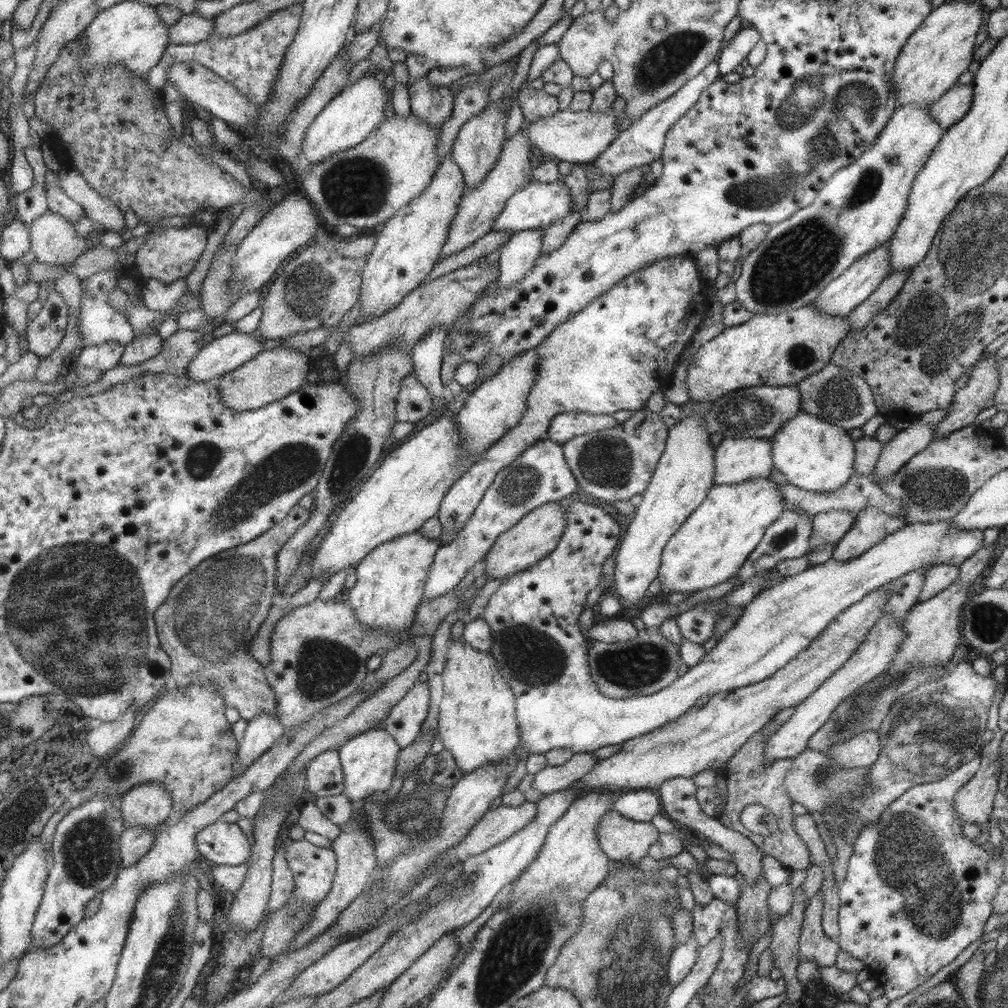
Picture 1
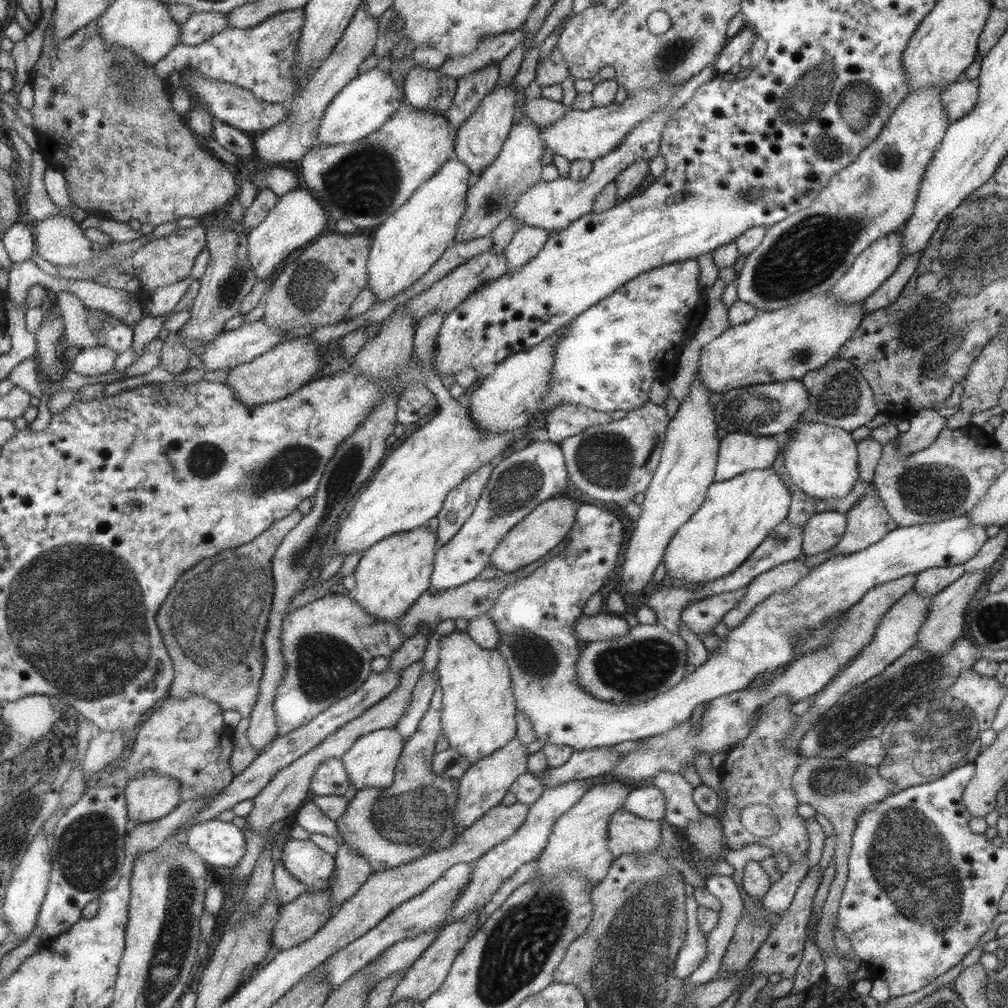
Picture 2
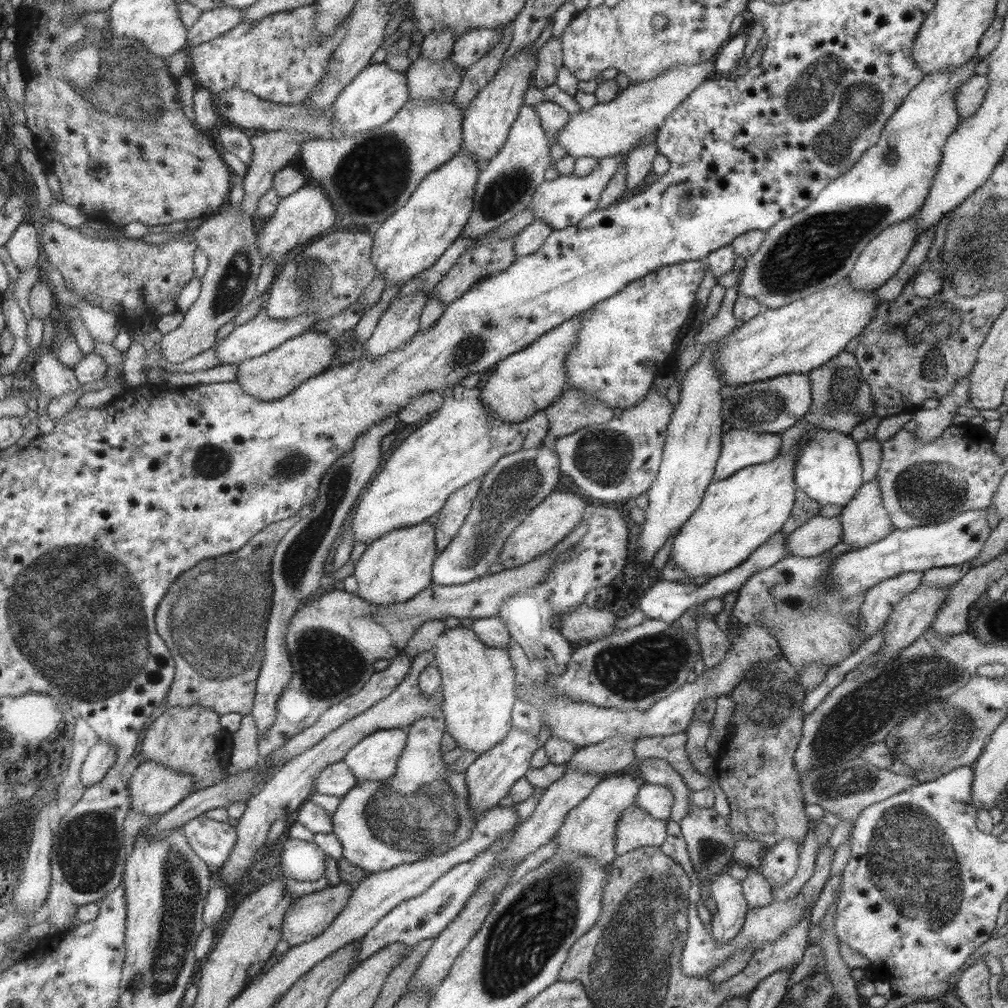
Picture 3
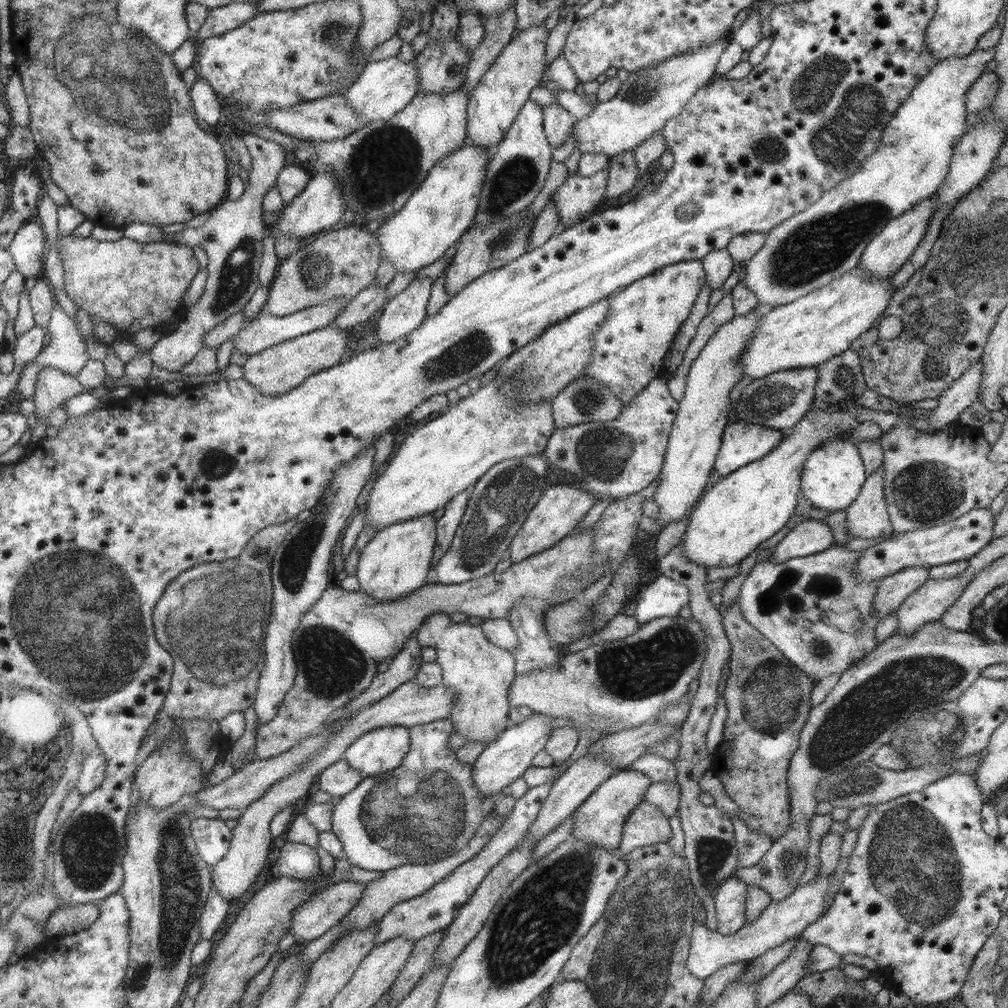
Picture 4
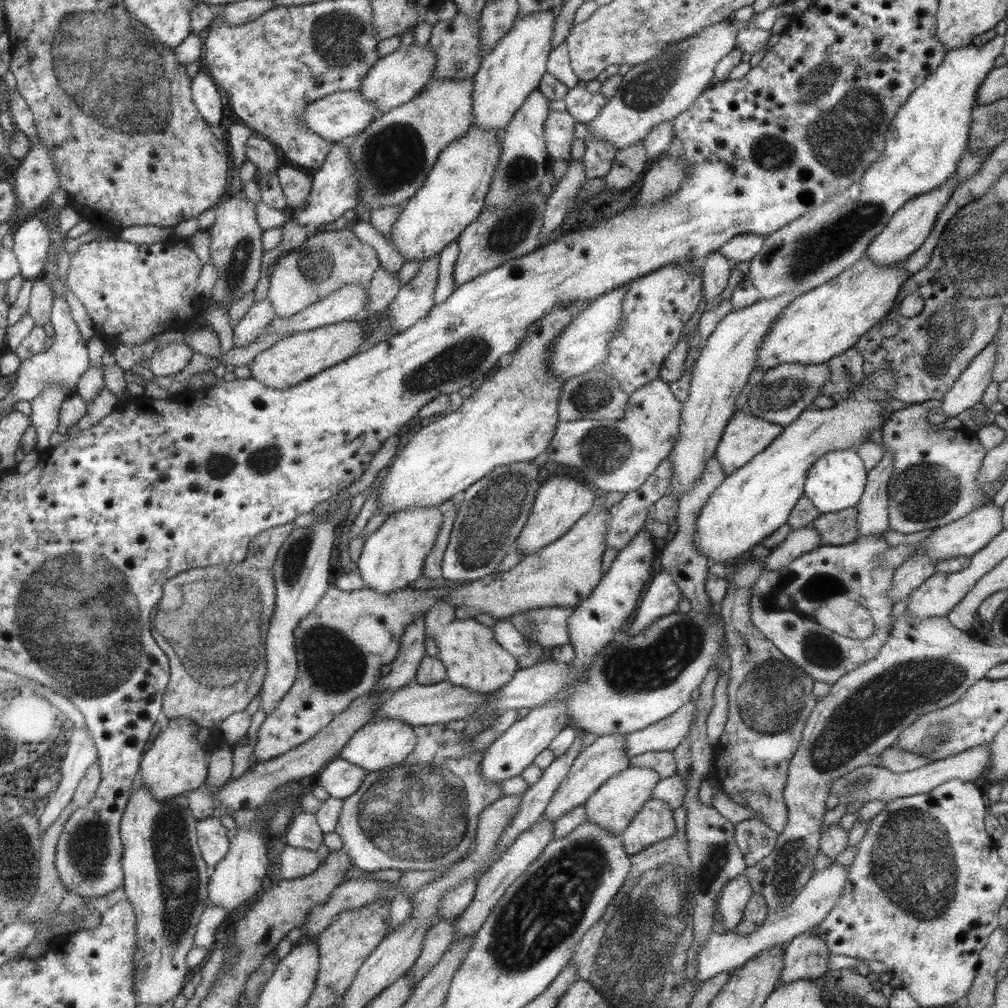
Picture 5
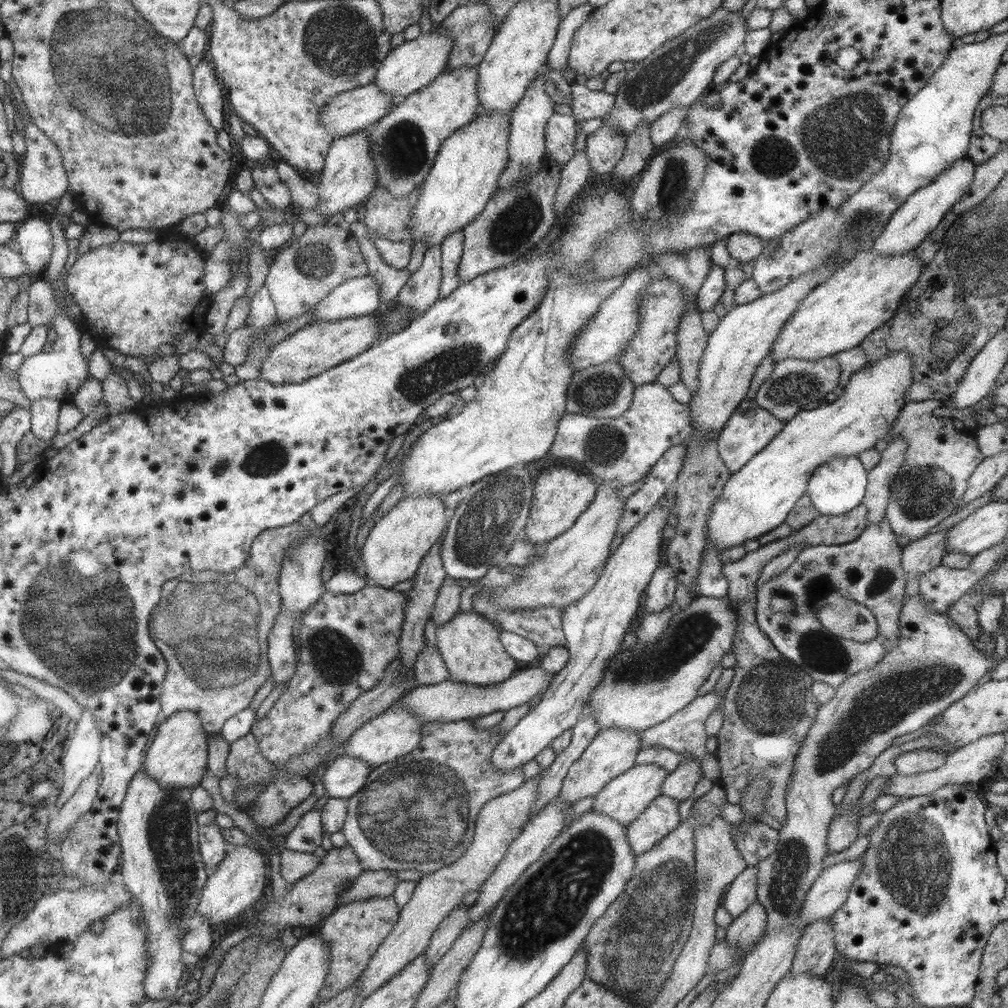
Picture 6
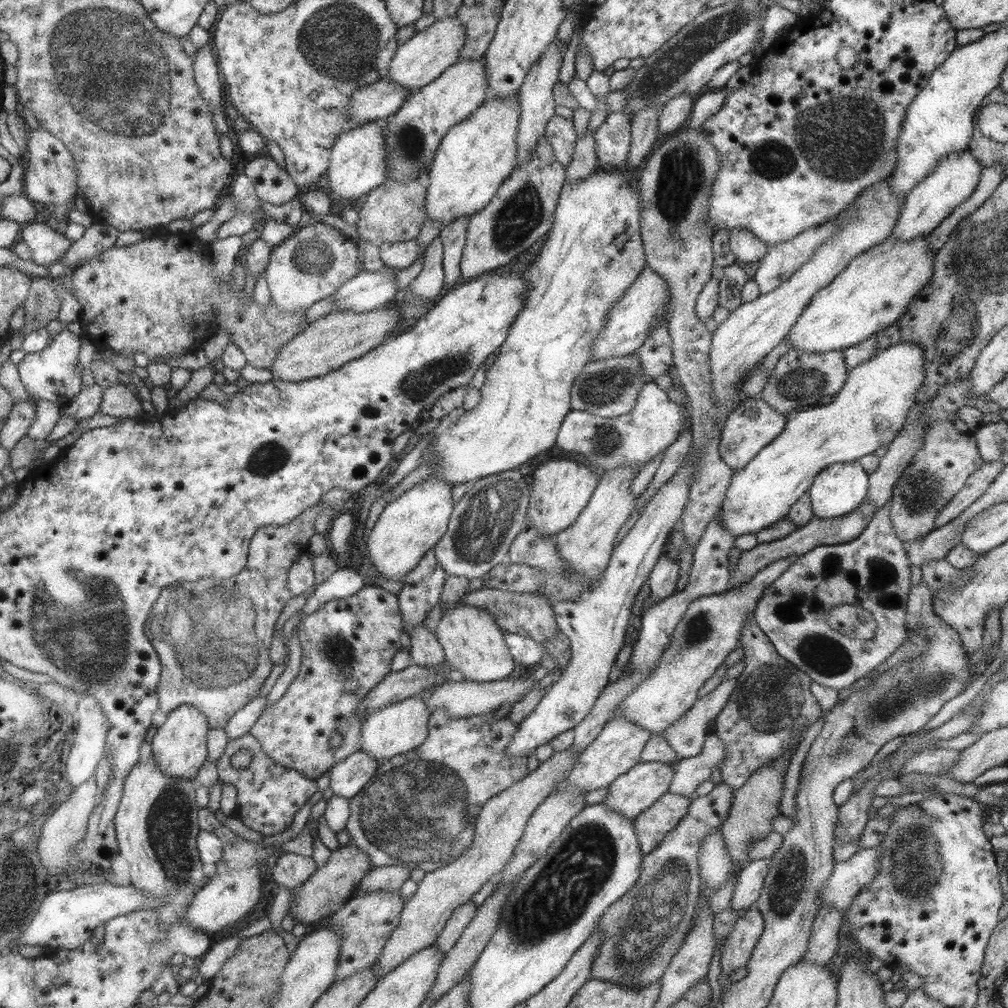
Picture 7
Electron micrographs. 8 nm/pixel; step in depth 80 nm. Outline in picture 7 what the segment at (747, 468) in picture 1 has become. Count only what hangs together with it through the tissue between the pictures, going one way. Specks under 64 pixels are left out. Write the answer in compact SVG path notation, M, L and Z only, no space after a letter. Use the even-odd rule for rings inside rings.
M759 397L743 399L727 414L721 424L718 448L721 460L734 471L741 470L783 430L787 417Z

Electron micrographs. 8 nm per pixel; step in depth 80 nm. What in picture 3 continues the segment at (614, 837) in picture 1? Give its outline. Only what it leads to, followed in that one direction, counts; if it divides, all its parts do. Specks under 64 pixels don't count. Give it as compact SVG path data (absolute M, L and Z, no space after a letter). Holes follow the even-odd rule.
M637 805L628 806L621 812L615 826L614 849L618 855L639 847L663 844L667 822L649 817Z

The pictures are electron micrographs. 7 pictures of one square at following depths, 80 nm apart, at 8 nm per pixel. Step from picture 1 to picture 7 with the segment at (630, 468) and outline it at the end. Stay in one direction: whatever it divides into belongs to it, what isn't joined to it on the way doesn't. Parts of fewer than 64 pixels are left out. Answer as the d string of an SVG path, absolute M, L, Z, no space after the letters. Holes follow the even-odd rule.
M650 380L642 386L635 406L627 414L607 418L571 409L561 422L554 444L563 454L585 456L589 468L599 477L612 468L620 468L621 465L631 467L637 474L640 466L665 450L677 438L677 433L687 419L689 407L681 408L675 402L669 401L666 392Z

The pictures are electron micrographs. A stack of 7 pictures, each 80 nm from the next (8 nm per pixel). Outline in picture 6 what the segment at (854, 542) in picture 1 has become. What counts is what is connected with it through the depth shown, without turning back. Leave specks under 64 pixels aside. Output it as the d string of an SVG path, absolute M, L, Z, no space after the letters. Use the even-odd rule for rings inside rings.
M893 437L881 452L879 462L868 470L866 491L861 504L867 507L866 526L878 523L886 514L893 477L903 464L907 442L901 437Z

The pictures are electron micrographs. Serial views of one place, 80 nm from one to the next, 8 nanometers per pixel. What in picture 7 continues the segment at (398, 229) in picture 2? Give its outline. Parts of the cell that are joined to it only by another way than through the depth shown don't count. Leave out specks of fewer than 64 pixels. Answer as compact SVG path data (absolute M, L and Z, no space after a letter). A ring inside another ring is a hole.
M517 95L507 100L490 98L469 117L449 128L441 138L428 167L425 218L437 221L440 228L455 218L471 218L493 198L499 185L516 166L515 137L519 118Z

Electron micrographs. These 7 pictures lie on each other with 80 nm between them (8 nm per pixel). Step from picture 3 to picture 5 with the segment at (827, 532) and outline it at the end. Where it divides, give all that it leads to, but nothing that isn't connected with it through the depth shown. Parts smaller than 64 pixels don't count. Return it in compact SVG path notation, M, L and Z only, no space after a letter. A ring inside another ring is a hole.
M807 524L792 529L783 542L770 549L769 555L764 560L765 569L777 571L781 566L787 566L795 558L799 558L801 554L807 554L819 546L823 546L823 543L812 526Z

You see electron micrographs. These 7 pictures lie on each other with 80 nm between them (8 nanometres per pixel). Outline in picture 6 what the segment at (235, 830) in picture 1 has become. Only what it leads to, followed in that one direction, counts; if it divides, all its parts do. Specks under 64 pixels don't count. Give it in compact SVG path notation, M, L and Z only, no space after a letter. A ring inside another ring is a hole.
M198 826L198 847L207 876L213 874L219 862L227 855L230 845L223 840L219 826Z

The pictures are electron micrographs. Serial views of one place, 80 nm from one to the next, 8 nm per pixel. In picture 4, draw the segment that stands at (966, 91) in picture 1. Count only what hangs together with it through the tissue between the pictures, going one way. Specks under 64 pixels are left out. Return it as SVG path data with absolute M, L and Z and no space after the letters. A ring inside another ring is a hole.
M983 72L965 93L965 114L977 114L989 107L999 91L997 74Z

